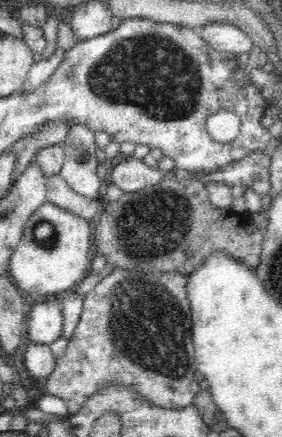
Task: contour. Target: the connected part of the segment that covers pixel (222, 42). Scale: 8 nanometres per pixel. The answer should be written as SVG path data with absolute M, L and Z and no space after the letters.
M206 24L197 30L208 46L226 52L235 62L242 62L253 46L252 39L233 24Z

